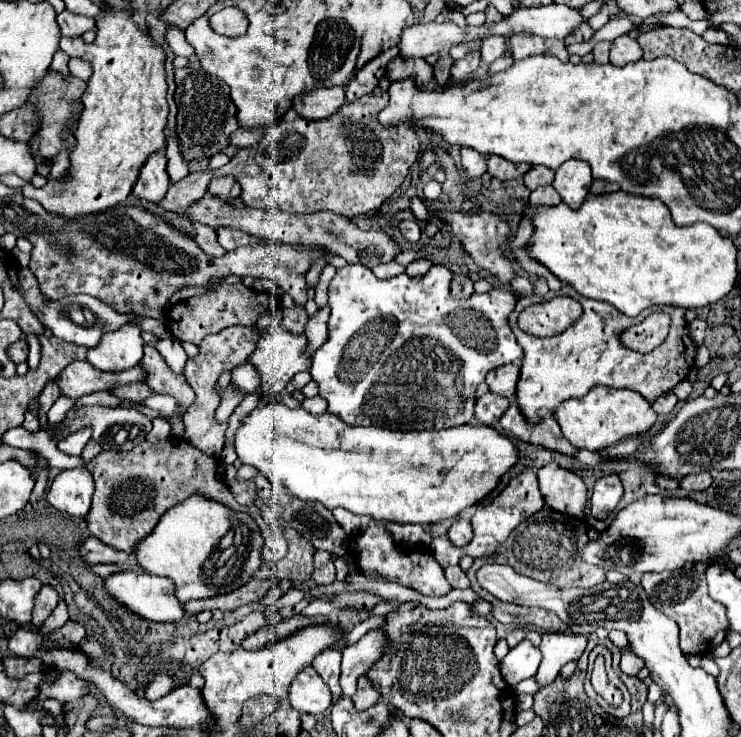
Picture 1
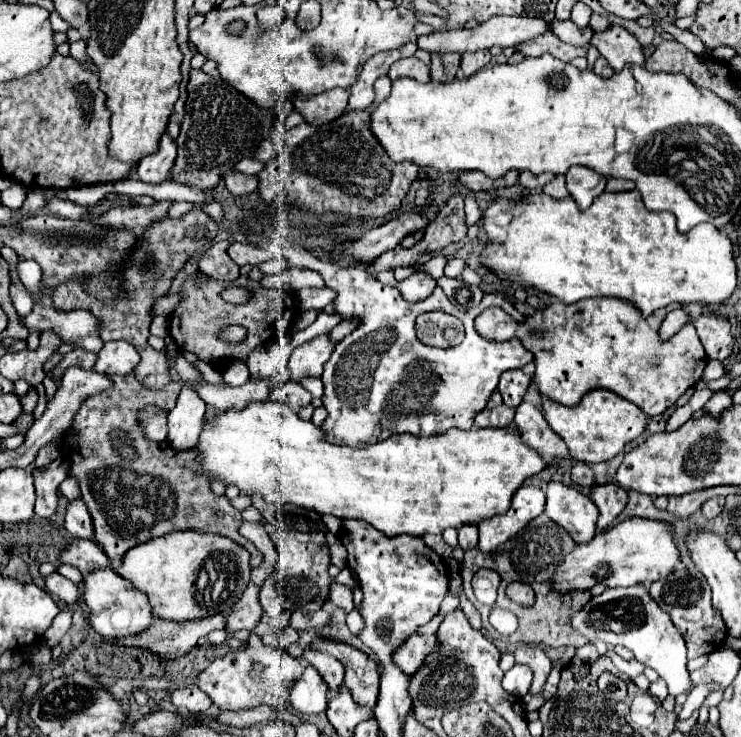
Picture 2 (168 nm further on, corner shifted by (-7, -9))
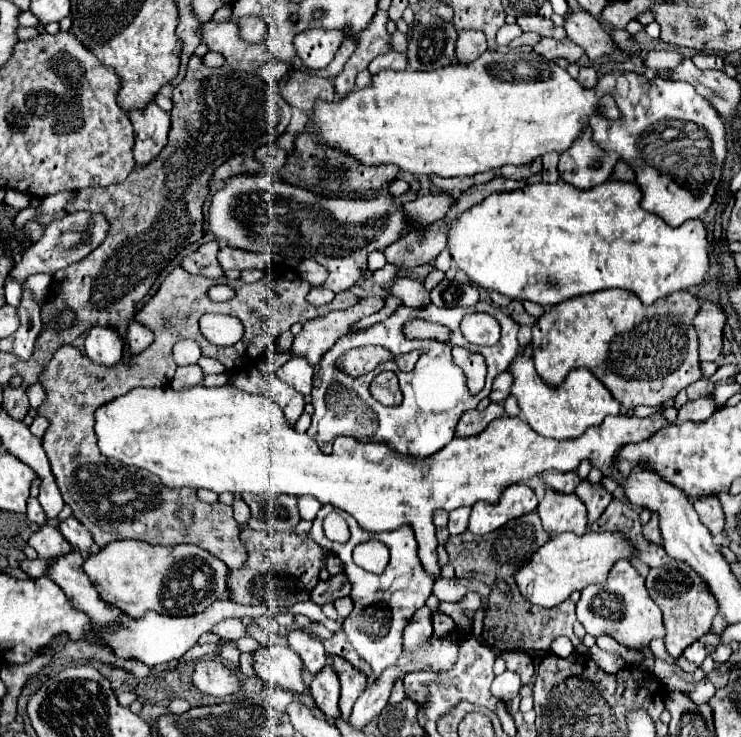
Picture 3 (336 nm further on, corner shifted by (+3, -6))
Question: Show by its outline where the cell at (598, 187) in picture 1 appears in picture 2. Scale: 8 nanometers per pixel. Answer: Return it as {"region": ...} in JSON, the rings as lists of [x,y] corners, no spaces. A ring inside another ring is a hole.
{"region":[[[608,179],[606,191],[632,191],[636,185],[626,179]]]}

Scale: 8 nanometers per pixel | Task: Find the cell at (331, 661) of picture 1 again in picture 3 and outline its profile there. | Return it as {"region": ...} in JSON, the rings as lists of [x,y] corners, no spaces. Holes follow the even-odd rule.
{"region":[[[296,630],[296,632],[288,634],[288,642],[290,642],[290,648],[302,658],[306,670],[312,676],[316,676],[328,664],[324,646],[322,646],[322,642],[318,638],[312,638],[306,632]]]}

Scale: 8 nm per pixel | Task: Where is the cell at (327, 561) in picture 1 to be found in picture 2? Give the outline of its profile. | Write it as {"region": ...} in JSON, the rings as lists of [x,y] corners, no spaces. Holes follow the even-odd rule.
{"region":[[[332,583],[330,585],[330,601],[334,605],[338,605],[340,609],[344,609],[346,613],[350,613],[354,609],[354,599],[352,599],[352,591],[344,585],[338,585],[338,583]]]}

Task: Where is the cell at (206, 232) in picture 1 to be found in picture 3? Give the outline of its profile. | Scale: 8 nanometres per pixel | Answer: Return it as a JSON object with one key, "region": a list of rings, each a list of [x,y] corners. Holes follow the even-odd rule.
{"region":[[[208,242],[208,244],[202,244],[196,252],[188,254],[182,258],[182,268],[188,270],[190,274],[200,274],[200,276],[206,276],[206,278],[220,278],[224,276],[224,270],[216,258],[218,254],[218,242]]]}

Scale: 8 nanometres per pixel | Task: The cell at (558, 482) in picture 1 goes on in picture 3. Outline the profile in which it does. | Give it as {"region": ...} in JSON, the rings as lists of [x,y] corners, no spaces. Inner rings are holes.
{"region":[[[546,488],[546,494],[538,504],[536,512],[542,518],[544,530],[552,538],[562,532],[586,532],[586,506],[576,494],[562,494],[552,488]]]}

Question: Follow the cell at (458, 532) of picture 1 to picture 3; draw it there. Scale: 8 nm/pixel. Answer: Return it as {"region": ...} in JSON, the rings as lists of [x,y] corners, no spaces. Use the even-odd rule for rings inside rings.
{"region":[[[460,508],[460,510],[454,510],[454,512],[450,514],[448,532],[450,532],[452,536],[466,532],[466,530],[468,530],[468,518],[470,518],[470,508]]]}

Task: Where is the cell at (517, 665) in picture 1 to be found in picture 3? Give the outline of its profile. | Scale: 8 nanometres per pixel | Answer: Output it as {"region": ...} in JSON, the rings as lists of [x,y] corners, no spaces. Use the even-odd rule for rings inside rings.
{"region":[[[506,670],[504,674],[500,674],[500,676],[494,678],[494,682],[492,682],[492,694],[494,694],[496,698],[504,700],[504,702],[510,702],[510,700],[518,694],[520,686],[522,686],[520,676],[518,676],[516,672]]]}

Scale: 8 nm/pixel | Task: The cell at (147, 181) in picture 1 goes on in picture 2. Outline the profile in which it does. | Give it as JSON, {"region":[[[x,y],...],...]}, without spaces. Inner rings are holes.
{"region":[[[164,133],[158,151],[150,157],[142,157],[142,161],[136,163],[136,175],[144,183],[162,183],[170,177],[170,167],[174,165],[176,157],[176,141]]]}

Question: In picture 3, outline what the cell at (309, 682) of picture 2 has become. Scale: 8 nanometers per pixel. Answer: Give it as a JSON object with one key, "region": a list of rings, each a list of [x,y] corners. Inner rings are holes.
{"region":[[[266,646],[254,652],[254,670],[262,680],[268,680],[294,694],[306,694],[304,664],[288,646]]]}

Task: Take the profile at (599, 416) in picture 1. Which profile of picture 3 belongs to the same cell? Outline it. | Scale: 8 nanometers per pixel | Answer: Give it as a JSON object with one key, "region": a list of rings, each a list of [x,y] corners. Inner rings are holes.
{"region":[[[518,354],[518,358],[514,358],[510,372],[514,374],[512,394],[518,398],[518,404],[522,408],[522,418],[540,436],[554,440],[574,440],[582,436],[590,426],[600,426],[600,422],[606,416],[620,414],[620,402],[610,396],[606,386],[600,384],[592,376],[592,372],[584,368],[570,372],[566,376],[566,382],[562,382],[558,388],[548,388],[536,374],[532,360],[524,354]]]}

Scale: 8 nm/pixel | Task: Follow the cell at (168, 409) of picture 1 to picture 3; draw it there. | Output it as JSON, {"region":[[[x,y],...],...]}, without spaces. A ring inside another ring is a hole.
{"region":[[[194,364],[194,366],[180,366],[172,378],[172,390],[182,390],[182,388],[190,388],[200,384],[204,378],[202,370]]]}

